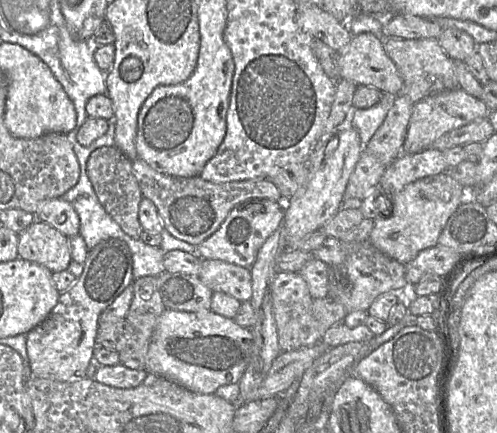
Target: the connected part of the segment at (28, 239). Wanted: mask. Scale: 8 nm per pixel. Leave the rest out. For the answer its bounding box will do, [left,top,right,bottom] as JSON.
[17,219,72,273]

